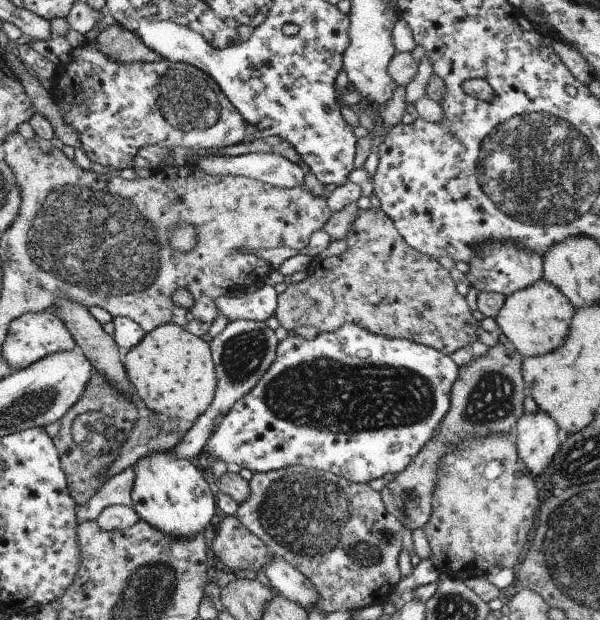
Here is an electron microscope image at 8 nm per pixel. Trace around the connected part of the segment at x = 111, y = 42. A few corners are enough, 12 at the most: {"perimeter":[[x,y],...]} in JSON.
{"perimeter":[[119,25],[98,33],[97,49],[117,63],[163,58]]}

